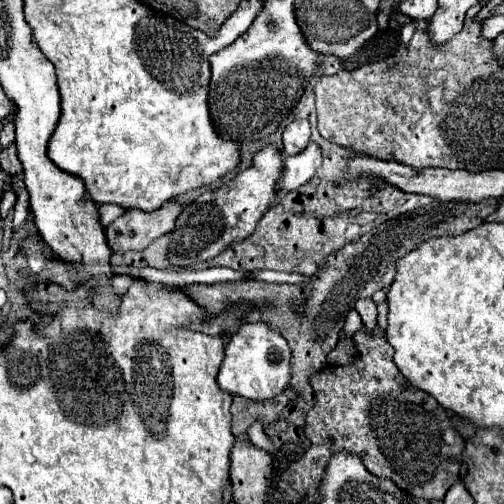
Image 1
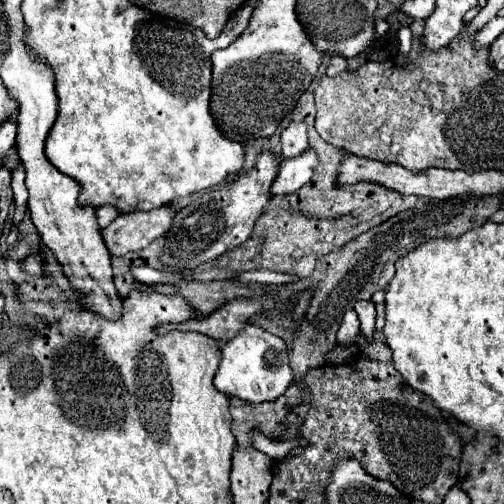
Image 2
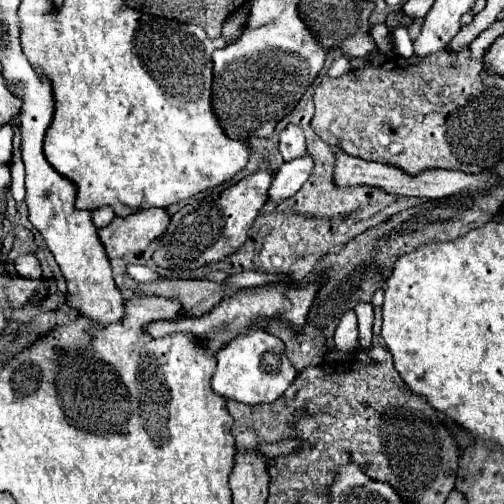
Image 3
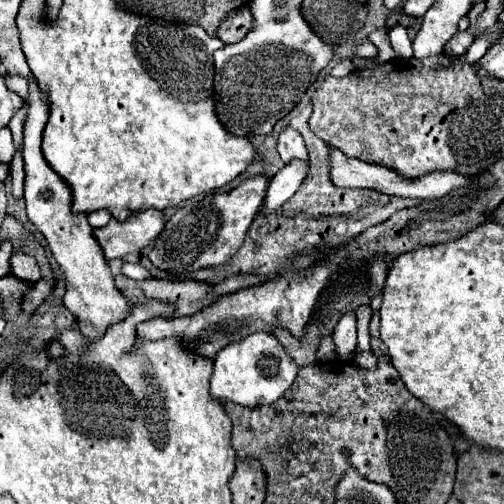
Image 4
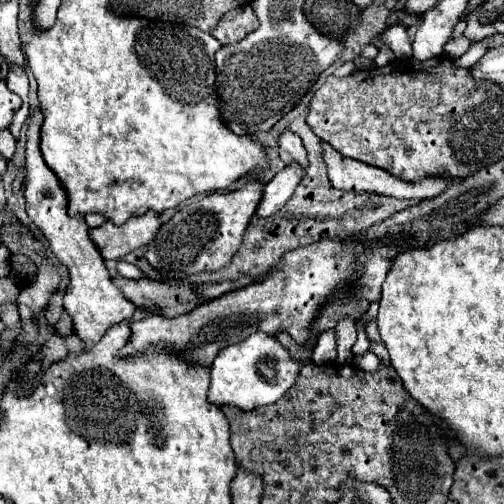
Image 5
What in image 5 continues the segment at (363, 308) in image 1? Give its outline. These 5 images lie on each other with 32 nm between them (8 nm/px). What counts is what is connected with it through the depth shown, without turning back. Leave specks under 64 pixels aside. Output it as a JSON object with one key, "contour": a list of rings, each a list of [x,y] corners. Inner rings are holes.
{"contour":[[[358,324],[358,340],[352,346],[352,354],[364,354],[370,348],[370,340],[366,336],[366,324]]]}

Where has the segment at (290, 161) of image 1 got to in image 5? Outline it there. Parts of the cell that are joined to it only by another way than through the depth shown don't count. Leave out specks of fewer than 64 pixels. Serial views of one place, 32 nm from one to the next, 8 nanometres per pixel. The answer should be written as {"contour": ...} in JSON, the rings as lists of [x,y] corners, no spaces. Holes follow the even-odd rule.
{"contour":[[[300,164],[286,166],[282,172],[278,172],[266,184],[264,196],[262,196],[262,202],[260,202],[256,214],[262,218],[276,214],[290,200],[290,196],[294,194],[294,190],[302,178],[304,178],[304,168],[300,168]]]}

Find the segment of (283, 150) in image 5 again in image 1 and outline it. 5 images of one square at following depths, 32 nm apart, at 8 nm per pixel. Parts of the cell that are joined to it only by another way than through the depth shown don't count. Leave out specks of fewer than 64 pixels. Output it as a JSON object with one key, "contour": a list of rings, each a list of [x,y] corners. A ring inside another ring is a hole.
{"contour":[[[294,120],[286,126],[282,134],[282,144],[284,144],[284,154],[294,156],[302,152],[310,142],[310,122],[308,120]]]}

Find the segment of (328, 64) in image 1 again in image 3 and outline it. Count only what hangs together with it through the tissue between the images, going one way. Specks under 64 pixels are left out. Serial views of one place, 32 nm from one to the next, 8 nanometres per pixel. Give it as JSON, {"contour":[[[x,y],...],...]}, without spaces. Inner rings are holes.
{"contour":[[[340,56],[340,58],[336,58],[336,60],[332,62],[332,66],[328,68],[328,76],[342,76],[342,74],[346,74],[348,70],[350,70],[348,58]]]}

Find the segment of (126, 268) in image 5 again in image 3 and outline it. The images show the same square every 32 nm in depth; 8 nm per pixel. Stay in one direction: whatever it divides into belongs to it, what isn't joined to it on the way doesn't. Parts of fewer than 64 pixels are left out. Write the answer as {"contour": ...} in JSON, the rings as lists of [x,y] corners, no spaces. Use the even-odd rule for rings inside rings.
{"contour":[[[130,264],[128,266],[128,274],[136,282],[154,282],[154,280],[162,280],[164,278],[164,276],[156,274],[152,268],[148,268],[148,266],[136,266],[136,264]]]}

